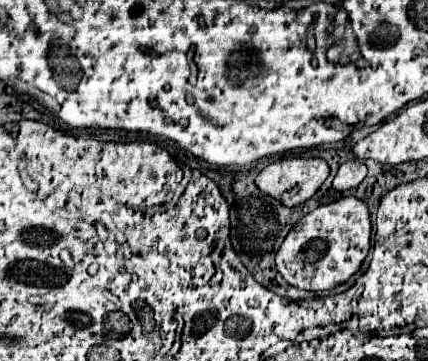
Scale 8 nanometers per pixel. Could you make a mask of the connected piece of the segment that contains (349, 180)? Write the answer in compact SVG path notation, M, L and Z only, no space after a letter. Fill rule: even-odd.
M345 161L335 179L333 179L333 189L335 191L349 191L355 189L367 175L367 167L363 161Z

